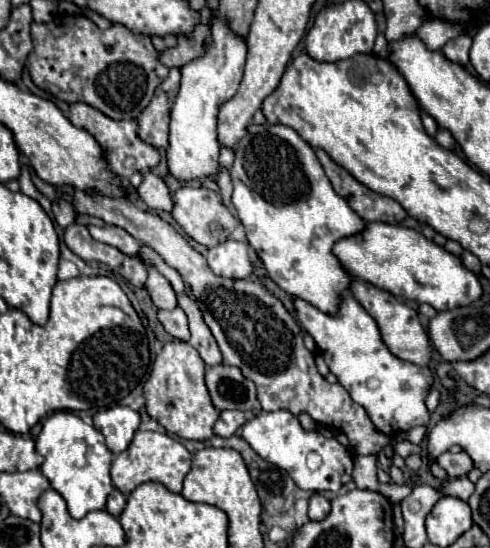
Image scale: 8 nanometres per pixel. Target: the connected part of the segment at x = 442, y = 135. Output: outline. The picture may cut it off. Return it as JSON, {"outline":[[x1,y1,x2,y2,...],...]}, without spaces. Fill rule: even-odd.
{"outline":[[437,129,437,135,435,135,435,139,439,141,439,145,443,145,445,149,453,149,453,151,457,151,459,153,459,149,457,149,457,145,455,145,455,139,453,139,453,135,447,131,447,129]]}

